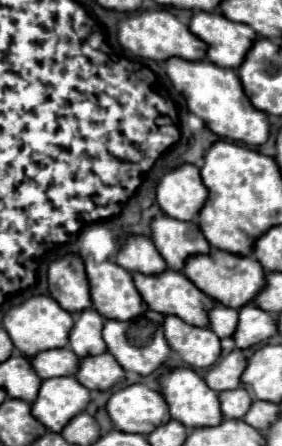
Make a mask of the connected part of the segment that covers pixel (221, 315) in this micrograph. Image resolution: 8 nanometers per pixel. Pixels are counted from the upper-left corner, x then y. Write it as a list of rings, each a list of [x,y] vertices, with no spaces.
[[[217,304],[215,308],[209,310],[209,328],[219,336],[231,336],[235,332],[235,318],[239,316],[237,310],[227,308],[223,304]]]

